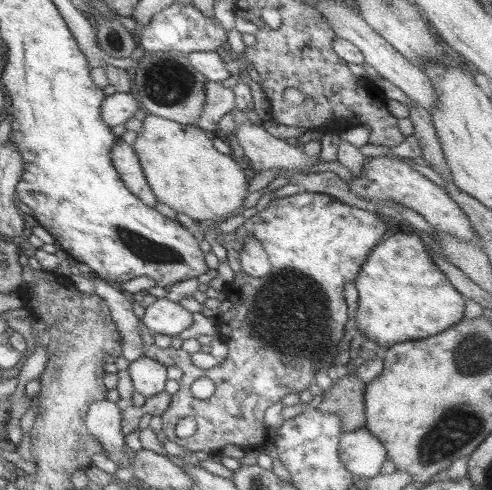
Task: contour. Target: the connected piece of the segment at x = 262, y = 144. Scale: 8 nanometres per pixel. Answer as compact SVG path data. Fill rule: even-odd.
M250 121L237 126L236 141L242 147L245 158L249 160L251 172L268 168L279 168L282 171L297 168L301 172L320 160L318 157L316 159L306 157L302 148L274 138L262 125L258 126Z

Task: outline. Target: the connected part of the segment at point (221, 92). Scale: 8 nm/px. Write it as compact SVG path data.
M207 82L205 87L205 104L202 116L197 126L212 135L220 120L235 108L235 95L231 90L231 83Z

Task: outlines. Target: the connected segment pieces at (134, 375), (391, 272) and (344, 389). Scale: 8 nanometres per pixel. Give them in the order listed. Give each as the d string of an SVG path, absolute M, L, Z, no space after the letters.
M148 357L131 362L127 371L133 382L133 389L146 398L160 394L166 384L166 365Z
M396 233L383 239L368 255L356 278L353 280L358 290L358 308L356 308L356 332L376 342L384 350L394 344L424 339L444 332L458 324L464 317L466 298L451 285L439 266L432 260L430 247L415 233Z
M351 370L345 377L333 382L330 390L322 394L323 400L319 408L322 412L330 412L339 416L342 433L362 429L365 426L365 385Z

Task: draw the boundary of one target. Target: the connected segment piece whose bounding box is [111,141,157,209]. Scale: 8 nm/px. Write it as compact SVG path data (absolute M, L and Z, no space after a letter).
M120 141L112 147L111 159L114 168L118 171L123 184L132 192L142 203L154 209L157 199L154 197L150 186L140 166L136 151L128 144Z

